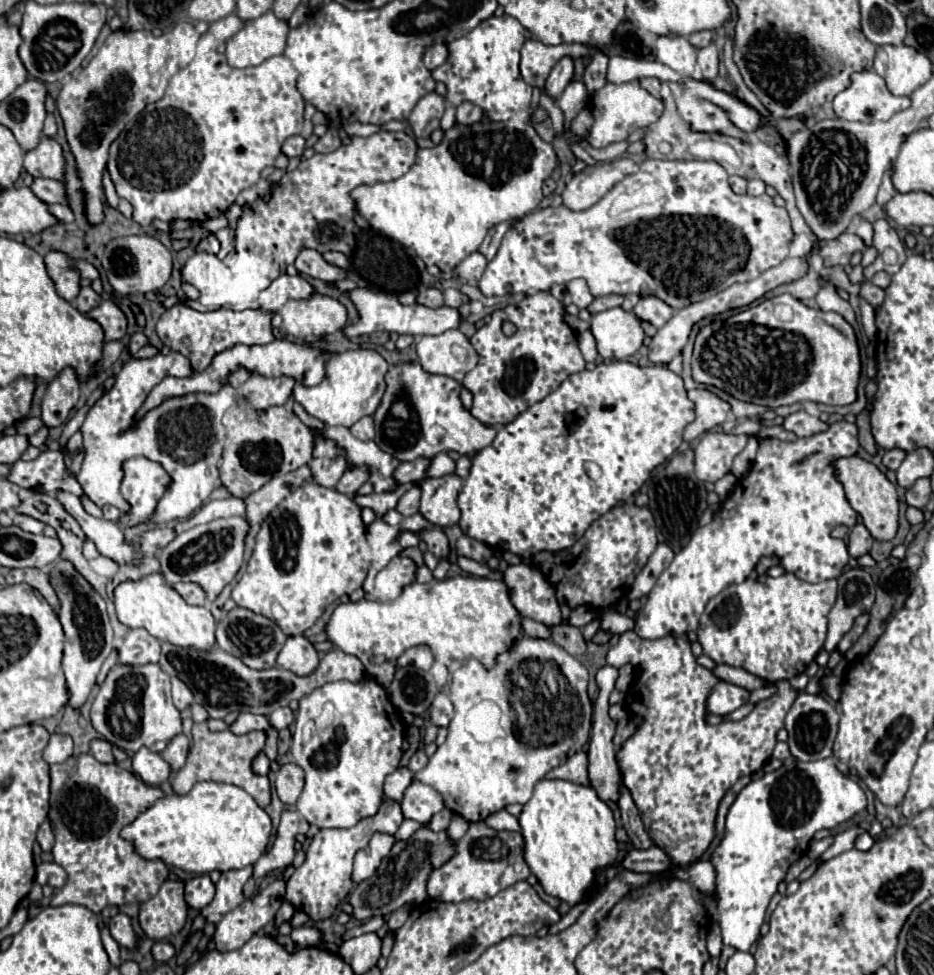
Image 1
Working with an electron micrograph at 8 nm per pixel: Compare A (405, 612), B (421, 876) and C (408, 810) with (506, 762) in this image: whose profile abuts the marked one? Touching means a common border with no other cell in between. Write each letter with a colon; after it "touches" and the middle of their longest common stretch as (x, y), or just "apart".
A: touches (497, 657)
B: touches (433, 830)
C: touches (437, 792)

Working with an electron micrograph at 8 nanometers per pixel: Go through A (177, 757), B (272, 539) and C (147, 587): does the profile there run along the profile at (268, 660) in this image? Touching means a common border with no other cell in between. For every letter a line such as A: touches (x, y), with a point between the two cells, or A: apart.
A: apart
B: touches (264, 616)
C: touches (214, 635)

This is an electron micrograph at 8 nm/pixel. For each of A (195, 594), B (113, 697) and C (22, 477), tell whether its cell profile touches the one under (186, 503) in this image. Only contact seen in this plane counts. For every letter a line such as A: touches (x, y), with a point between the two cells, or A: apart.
A: apart
B: apart
C: touches (79, 484)

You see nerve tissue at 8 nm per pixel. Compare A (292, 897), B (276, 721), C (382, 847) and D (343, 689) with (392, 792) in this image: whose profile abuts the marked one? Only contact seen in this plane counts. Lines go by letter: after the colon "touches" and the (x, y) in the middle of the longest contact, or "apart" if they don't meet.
A: touches (391, 799)
B: apart
C: apart
D: touches (385, 779)

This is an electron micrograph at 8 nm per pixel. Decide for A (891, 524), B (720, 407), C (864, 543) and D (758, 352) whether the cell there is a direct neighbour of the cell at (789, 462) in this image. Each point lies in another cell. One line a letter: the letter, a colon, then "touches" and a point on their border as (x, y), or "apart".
A: touches (843, 485)
B: apart
C: touches (847, 548)
D: apart

